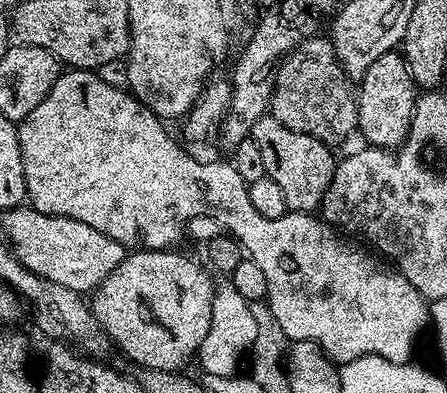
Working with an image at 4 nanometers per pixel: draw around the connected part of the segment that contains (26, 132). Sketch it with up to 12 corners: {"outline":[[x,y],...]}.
{"outline":[[128,90],[20,120],[28,202],[146,251],[211,214],[286,335],[408,363],[429,303],[313,213],[263,217]]}

